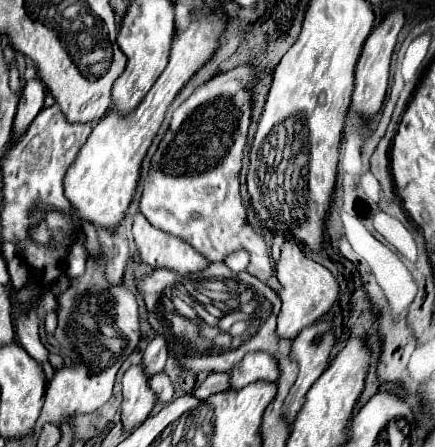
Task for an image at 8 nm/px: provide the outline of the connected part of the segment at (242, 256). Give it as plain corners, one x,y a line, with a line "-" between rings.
237,250
237,252
231,252
231,254
225,256
225,264
233,272
243,272
247,268
247,262
249,262
249,256
243,250

